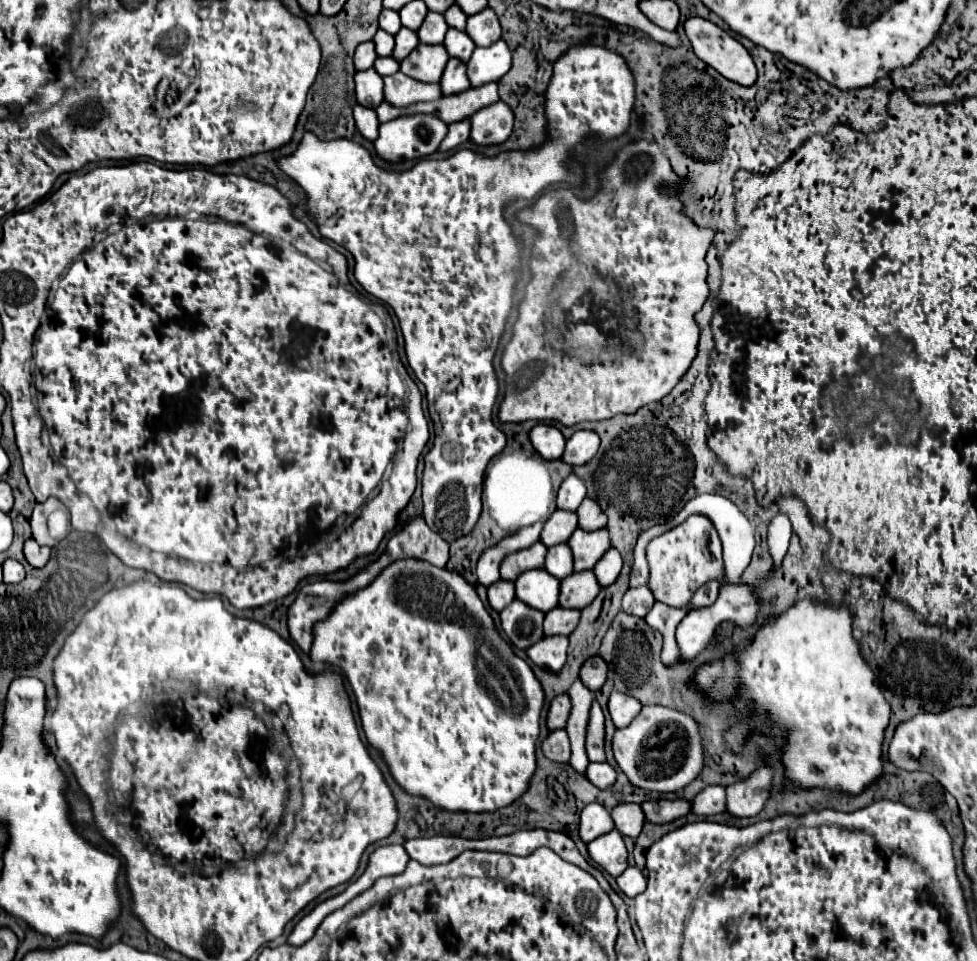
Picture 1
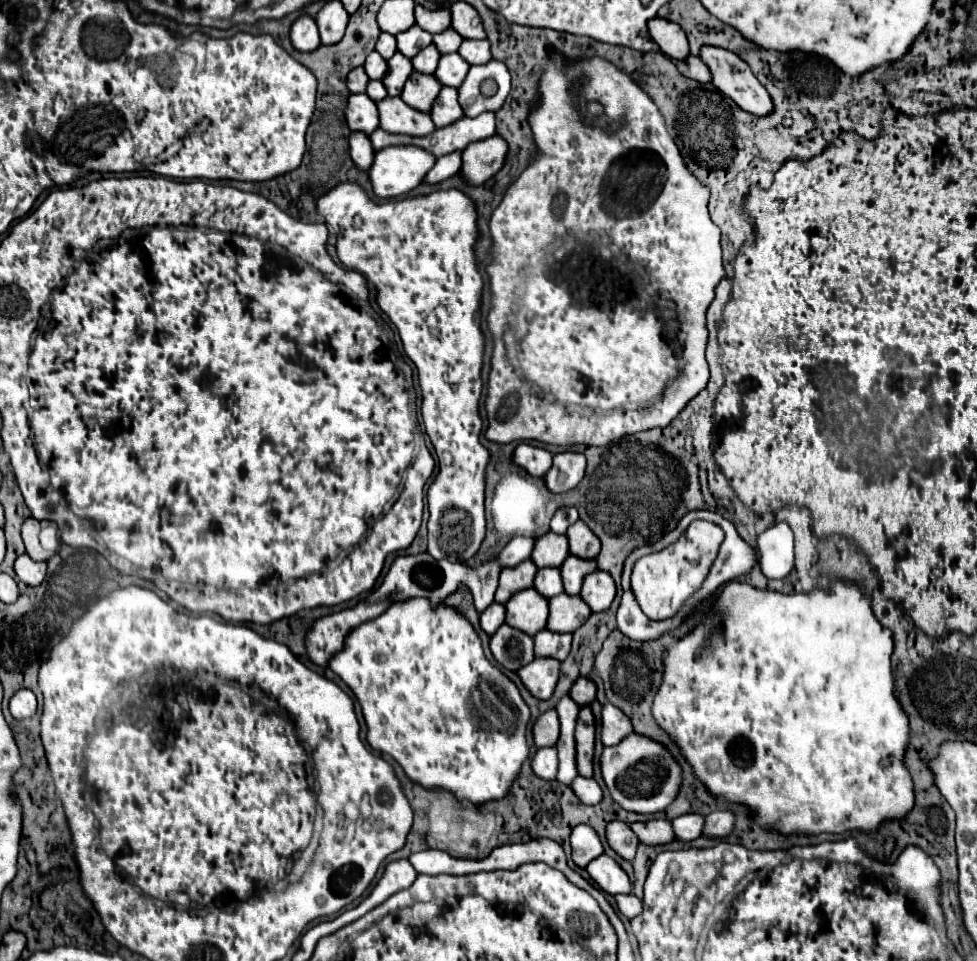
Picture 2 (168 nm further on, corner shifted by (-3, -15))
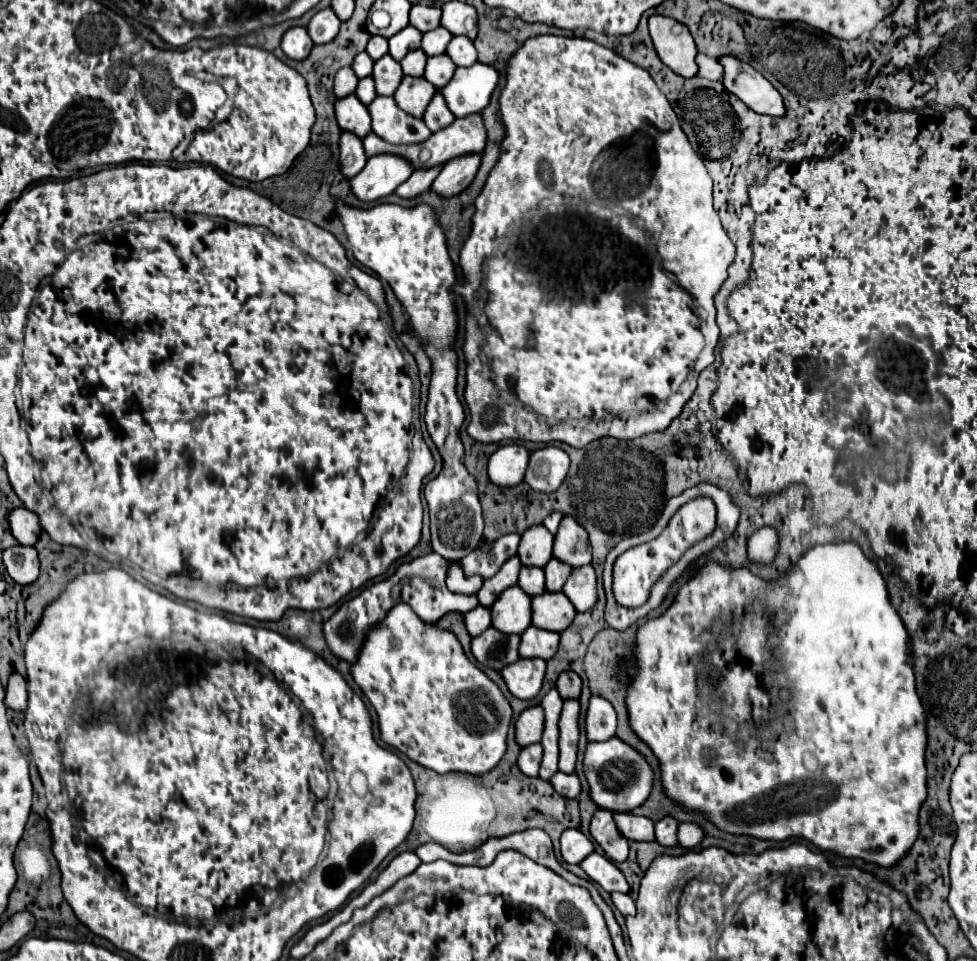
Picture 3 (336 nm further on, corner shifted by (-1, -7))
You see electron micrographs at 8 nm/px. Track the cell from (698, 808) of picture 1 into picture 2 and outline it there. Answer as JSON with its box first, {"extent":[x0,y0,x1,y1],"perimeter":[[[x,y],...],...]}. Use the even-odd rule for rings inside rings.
{"extent":[672,814,704,842],"perimeter":[[[684,814],[684,816],[678,816],[676,820],[672,820],[672,824],[674,824],[676,838],[690,842],[702,834],[704,816],[702,814]]]}

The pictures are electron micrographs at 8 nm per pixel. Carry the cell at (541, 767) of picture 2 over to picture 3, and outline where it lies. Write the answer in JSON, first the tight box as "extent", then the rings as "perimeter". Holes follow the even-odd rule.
{"extent":[516,744,542,778],"perimeter":[[[532,744],[532,746],[526,746],[526,748],[520,750],[516,764],[518,764],[518,768],[520,768],[520,772],[524,776],[532,776],[532,778],[538,776],[538,770],[540,770],[540,752],[542,752],[540,744]]]}

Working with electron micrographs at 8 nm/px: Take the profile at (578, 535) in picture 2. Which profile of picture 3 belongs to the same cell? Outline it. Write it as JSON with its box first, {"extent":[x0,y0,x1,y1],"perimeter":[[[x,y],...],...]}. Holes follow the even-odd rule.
{"extent":[552,516,592,568],"perimeter":[[[564,516],[558,532],[554,534],[554,550],[552,556],[572,568],[580,568],[584,564],[590,564],[592,548],[588,548],[588,534],[572,516]]]}

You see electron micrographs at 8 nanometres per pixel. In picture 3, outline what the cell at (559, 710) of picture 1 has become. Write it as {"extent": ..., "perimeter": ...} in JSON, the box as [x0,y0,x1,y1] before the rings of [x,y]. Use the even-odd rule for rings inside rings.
{"extent":[516,706,544,746],"perimeter":[[[540,706],[526,708],[516,720],[516,742],[518,746],[530,746],[540,742],[544,730],[544,710]]]}

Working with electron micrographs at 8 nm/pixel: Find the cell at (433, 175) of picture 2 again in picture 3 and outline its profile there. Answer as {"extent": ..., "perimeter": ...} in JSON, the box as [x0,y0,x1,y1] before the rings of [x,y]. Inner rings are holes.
{"extent":[396,168,438,200],"perimeter":[[[420,168],[420,170],[414,170],[412,176],[404,184],[400,184],[396,188],[396,194],[400,198],[406,198],[406,200],[418,198],[422,192],[426,192],[430,188],[430,184],[432,184],[432,180],[434,180],[436,174],[438,174],[436,168],[428,168],[428,170],[422,170]]]}

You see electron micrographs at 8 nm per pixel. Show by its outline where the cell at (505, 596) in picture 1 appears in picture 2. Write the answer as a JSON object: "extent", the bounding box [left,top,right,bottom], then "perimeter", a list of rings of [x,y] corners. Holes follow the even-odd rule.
{"extent":[480,602,506,634],"perimeter":[[[492,602],[482,614],[480,614],[480,626],[486,634],[494,634],[502,624],[506,622],[506,606]]]}

